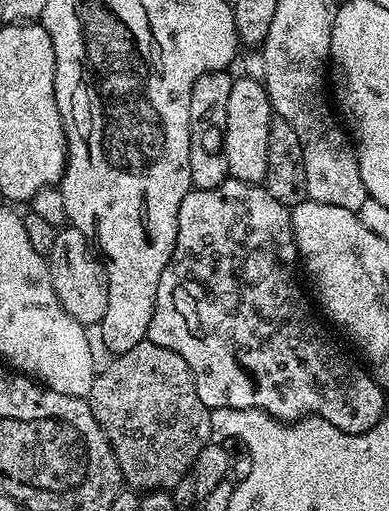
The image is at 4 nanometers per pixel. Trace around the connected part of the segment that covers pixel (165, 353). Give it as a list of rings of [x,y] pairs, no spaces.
[[[148,340],[116,355],[109,367],[94,377],[87,401],[95,420],[107,436],[109,447],[121,469],[124,485],[134,492],[172,492],[181,478],[192,471],[193,462],[199,452],[210,445],[212,438],[209,437],[215,431],[214,415],[203,404],[203,400],[199,400],[199,392],[195,392],[195,380],[187,368],[187,360],[171,352],[171,348],[159,348],[159,344]]]

